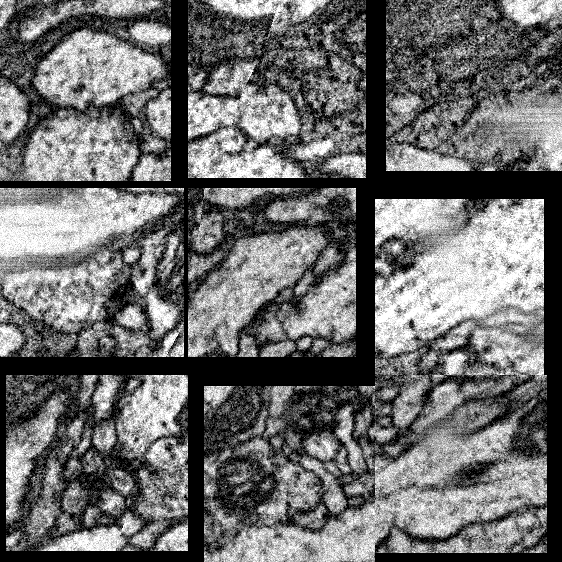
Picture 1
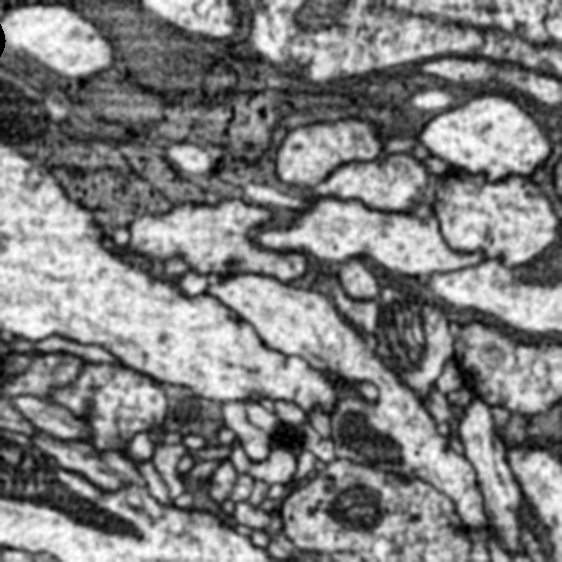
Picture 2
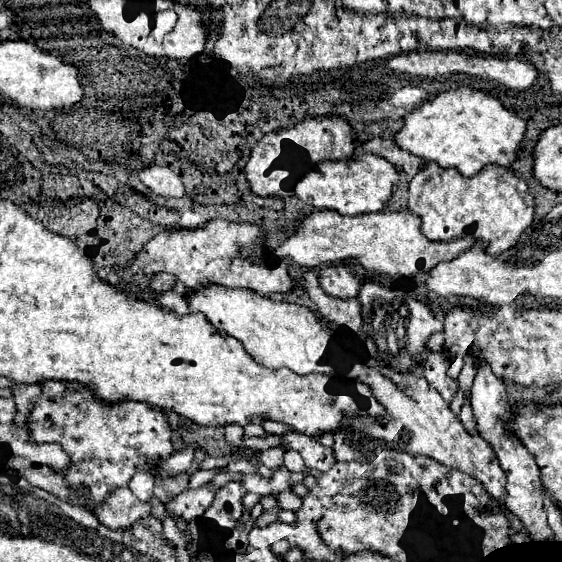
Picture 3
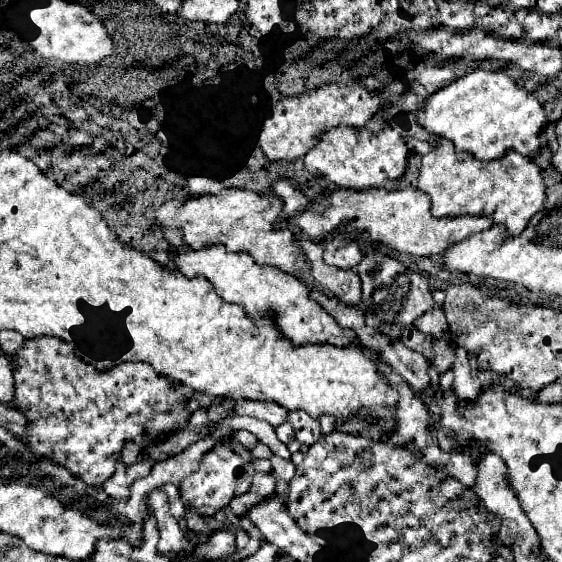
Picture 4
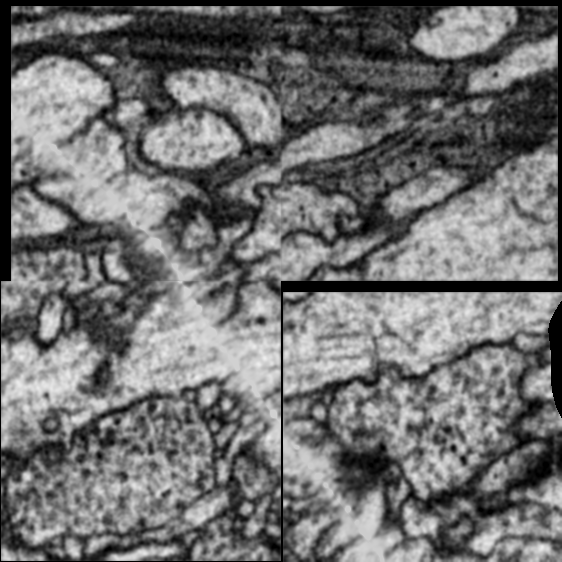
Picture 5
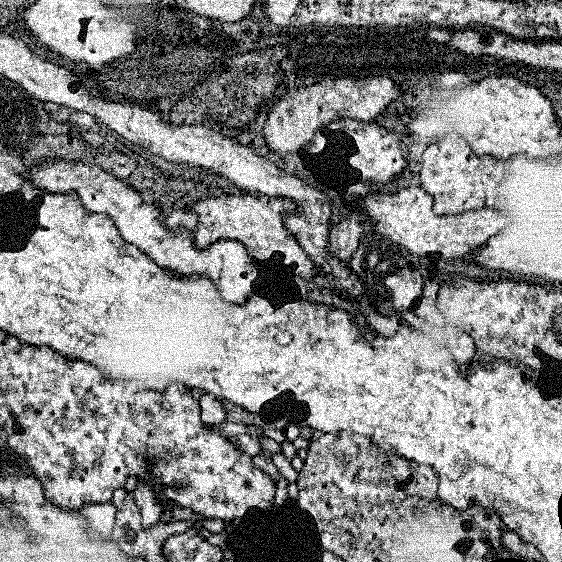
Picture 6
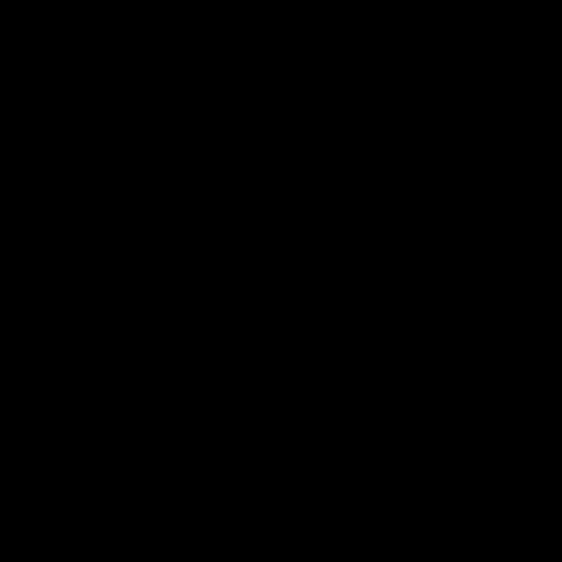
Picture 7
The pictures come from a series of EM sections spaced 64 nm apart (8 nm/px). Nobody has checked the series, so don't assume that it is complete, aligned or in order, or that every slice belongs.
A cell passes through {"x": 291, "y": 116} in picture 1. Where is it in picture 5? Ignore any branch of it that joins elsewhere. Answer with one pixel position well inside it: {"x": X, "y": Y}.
{"x": 255, "y": 113}

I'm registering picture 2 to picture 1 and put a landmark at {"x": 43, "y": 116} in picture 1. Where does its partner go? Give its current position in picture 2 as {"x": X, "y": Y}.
{"x": 530, "y": 183}

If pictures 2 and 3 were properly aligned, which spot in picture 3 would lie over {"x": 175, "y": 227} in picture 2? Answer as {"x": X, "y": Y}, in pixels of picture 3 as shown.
{"x": 152, "y": 252}

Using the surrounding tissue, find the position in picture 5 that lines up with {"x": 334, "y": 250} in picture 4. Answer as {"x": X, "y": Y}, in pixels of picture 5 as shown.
{"x": 207, "y": 237}

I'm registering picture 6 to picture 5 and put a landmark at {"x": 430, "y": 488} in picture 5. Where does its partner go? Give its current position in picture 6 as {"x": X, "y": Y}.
{"x": 92, "y": 486}

